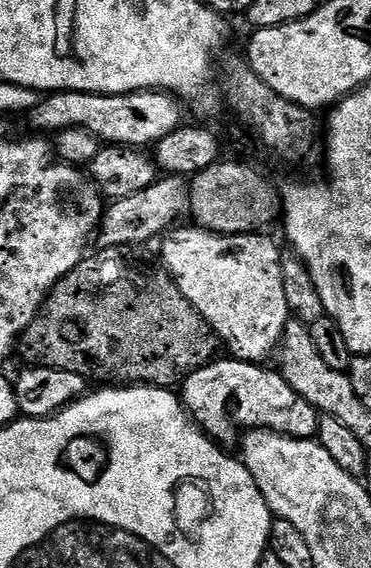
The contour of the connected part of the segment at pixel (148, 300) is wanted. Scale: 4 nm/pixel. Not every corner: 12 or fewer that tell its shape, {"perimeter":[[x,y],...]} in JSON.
{"perimeter":[[126,249],[83,258],[20,340],[94,385],[177,388],[218,335]]}

